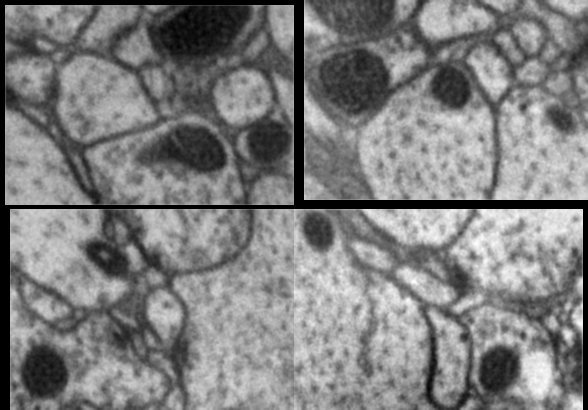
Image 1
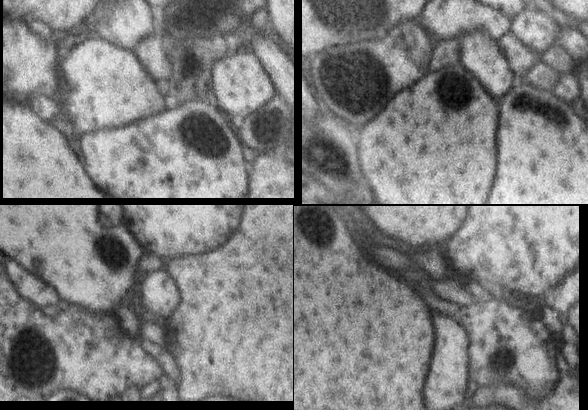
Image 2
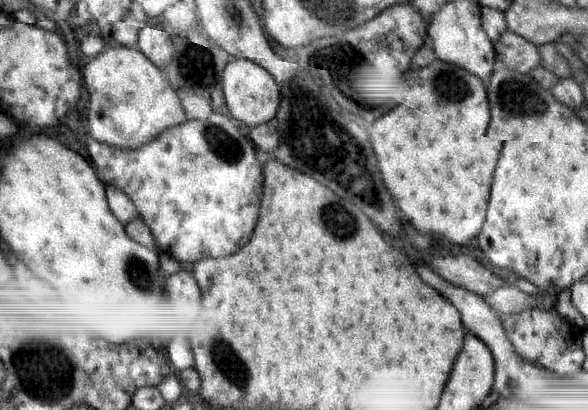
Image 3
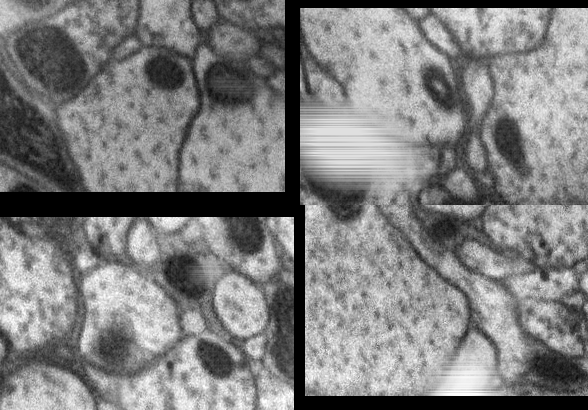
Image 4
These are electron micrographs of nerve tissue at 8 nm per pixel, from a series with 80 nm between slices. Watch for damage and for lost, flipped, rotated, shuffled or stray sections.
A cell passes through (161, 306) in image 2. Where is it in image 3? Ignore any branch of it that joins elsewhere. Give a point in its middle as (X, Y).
(185, 293)

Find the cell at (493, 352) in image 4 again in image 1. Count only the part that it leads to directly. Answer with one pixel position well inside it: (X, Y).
(450, 381)

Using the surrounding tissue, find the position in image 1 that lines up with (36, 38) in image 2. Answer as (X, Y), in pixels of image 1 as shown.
(37, 50)

